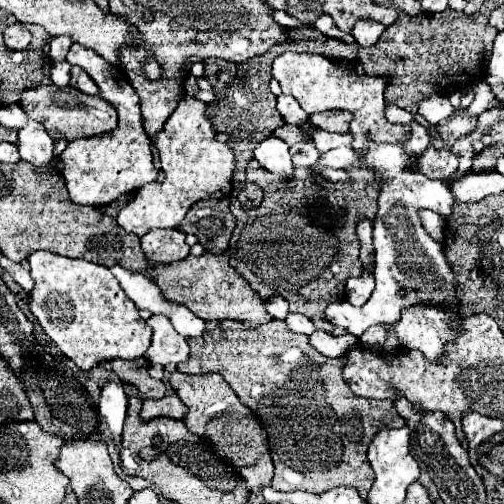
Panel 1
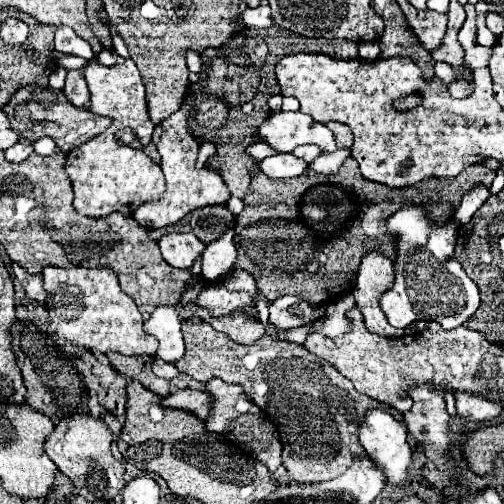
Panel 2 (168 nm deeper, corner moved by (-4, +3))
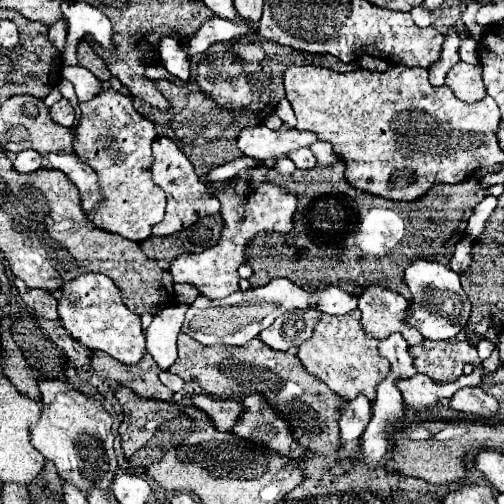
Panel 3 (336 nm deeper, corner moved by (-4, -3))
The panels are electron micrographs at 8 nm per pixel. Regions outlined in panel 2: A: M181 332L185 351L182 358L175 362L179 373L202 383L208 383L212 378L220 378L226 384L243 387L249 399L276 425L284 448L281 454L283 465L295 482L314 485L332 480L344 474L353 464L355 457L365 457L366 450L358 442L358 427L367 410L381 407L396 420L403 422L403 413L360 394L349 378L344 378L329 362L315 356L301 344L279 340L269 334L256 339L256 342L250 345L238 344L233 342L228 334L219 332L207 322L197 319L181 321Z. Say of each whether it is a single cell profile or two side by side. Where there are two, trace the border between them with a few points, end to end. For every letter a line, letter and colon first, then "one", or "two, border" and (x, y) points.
A: one

